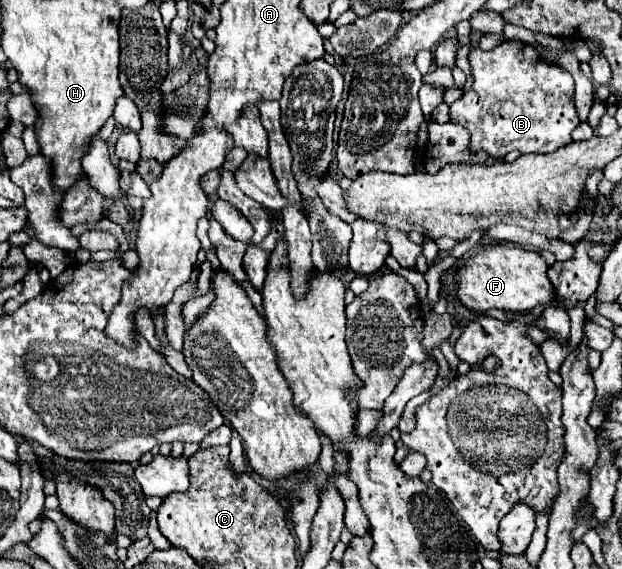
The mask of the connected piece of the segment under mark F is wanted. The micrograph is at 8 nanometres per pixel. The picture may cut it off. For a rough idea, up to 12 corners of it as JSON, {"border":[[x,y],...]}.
{"border":[[490,244],[454,270],[466,308],[556,306],[538,252]]}

